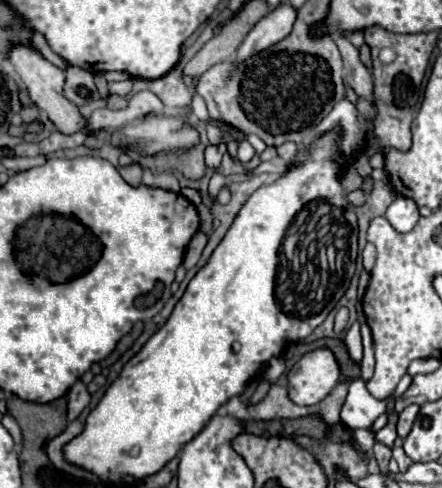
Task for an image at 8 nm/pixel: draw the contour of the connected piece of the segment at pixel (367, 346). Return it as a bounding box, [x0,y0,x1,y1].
[360,323,375,381]

